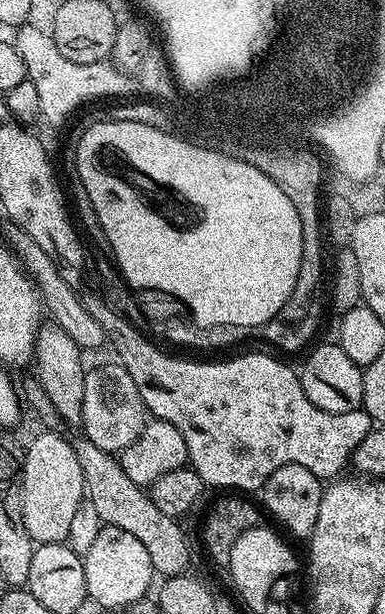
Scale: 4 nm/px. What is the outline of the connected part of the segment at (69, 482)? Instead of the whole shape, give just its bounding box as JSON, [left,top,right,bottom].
[20,430,87,545]

